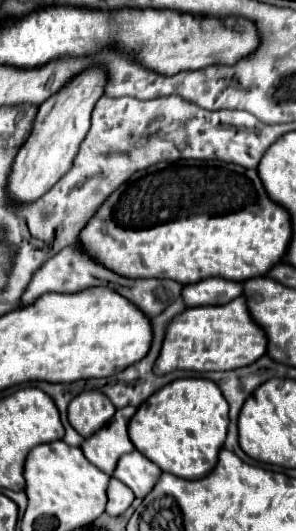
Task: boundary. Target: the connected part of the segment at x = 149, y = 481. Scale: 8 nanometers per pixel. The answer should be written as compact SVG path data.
M140 451L122 455L114 471L114 477L124 485L128 485L138 499L144 499L146 493L150 493L160 475L162 469L154 465L148 457L144 457Z

